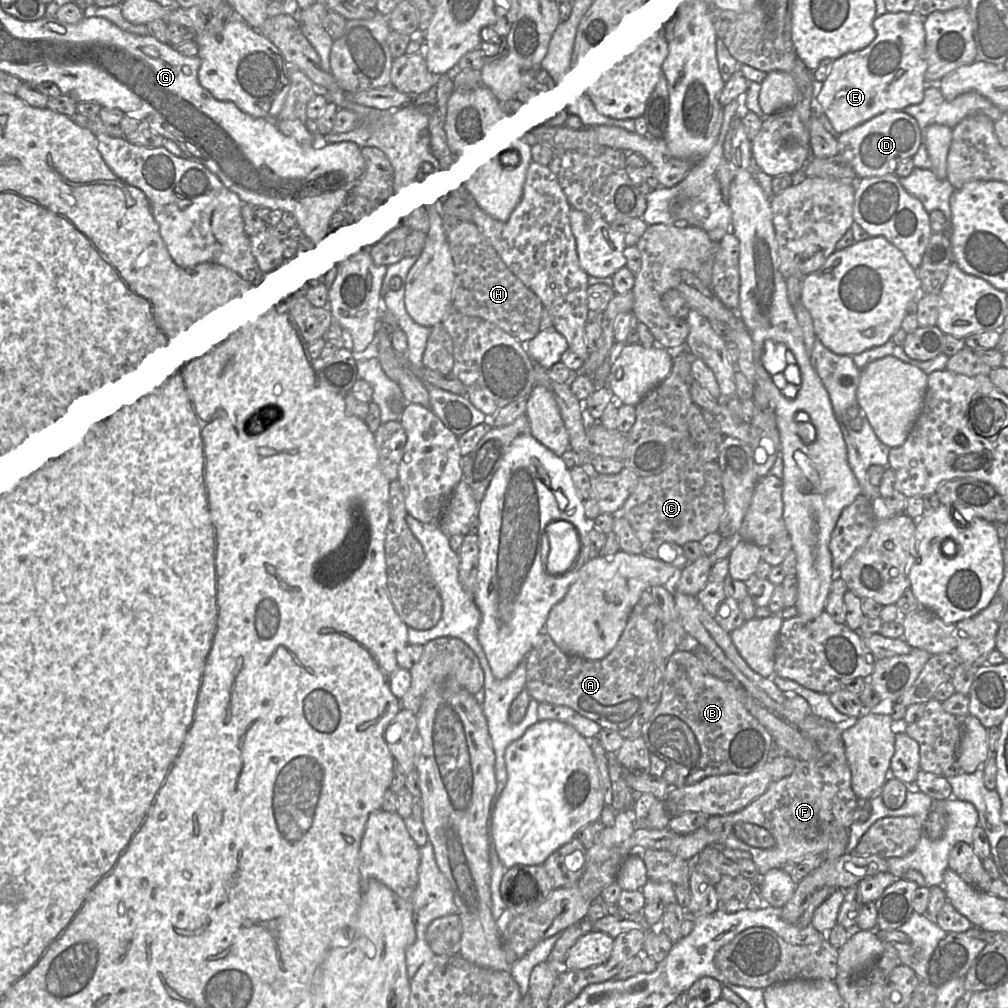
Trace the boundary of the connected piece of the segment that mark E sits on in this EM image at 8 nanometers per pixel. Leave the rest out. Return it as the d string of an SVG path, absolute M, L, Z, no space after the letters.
M900 11L897 13L886 12L882 15L876 16L873 21L873 27L876 31L876 37L874 38L874 40L863 49L846 53L841 57L834 59L826 79L822 83L817 84L814 99L815 114L820 115L821 112L824 113L829 119L833 128L836 130L836 132L841 134L886 111L903 111L903 109L905 109L907 106L921 103L924 99L924 91L927 85L925 80L925 72L927 70L928 65L926 56L926 33L924 29L924 21L925 17L923 17L916 11Z

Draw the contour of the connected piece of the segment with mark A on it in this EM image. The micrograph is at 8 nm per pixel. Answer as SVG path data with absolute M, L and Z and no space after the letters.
M640 603L632 609L616 646L603 659L589 660L566 654L553 642L546 631L542 631L538 636L526 659L525 688L531 698L539 703L567 706L595 721L602 728L618 732L624 739L640 737L644 725L657 707L662 694L667 661L660 650L658 631L647 619L646 610Z

